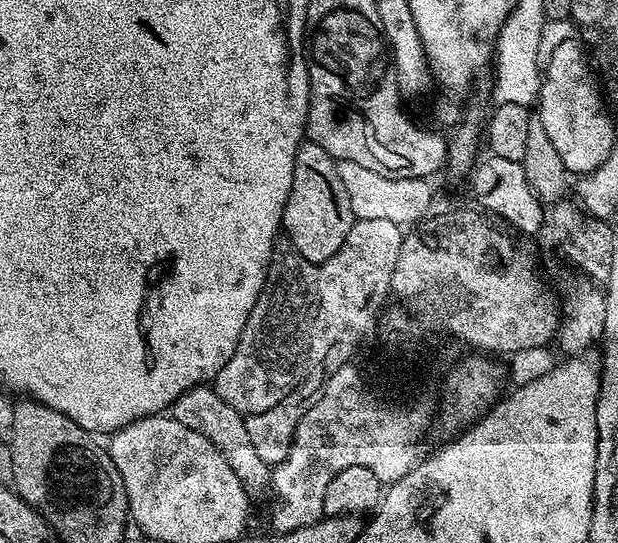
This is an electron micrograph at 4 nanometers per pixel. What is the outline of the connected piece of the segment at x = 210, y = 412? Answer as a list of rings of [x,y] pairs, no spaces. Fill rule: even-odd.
[[[210,384],[194,385],[189,391],[185,391],[172,403],[169,415],[177,423],[197,431],[210,439],[217,451],[225,455],[229,467],[233,467],[233,473],[241,479],[241,487],[245,487],[248,498],[255,499],[271,488],[272,466],[261,455],[257,455],[257,447],[253,447],[253,439],[247,430],[244,414],[239,413]]]

